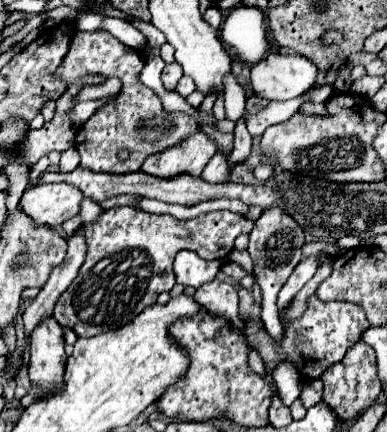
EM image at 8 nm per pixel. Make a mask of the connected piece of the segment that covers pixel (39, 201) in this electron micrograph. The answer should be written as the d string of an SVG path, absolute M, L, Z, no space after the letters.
M41 184L27 188L19 206L37 226L59 226L79 214L83 196L71 184Z

